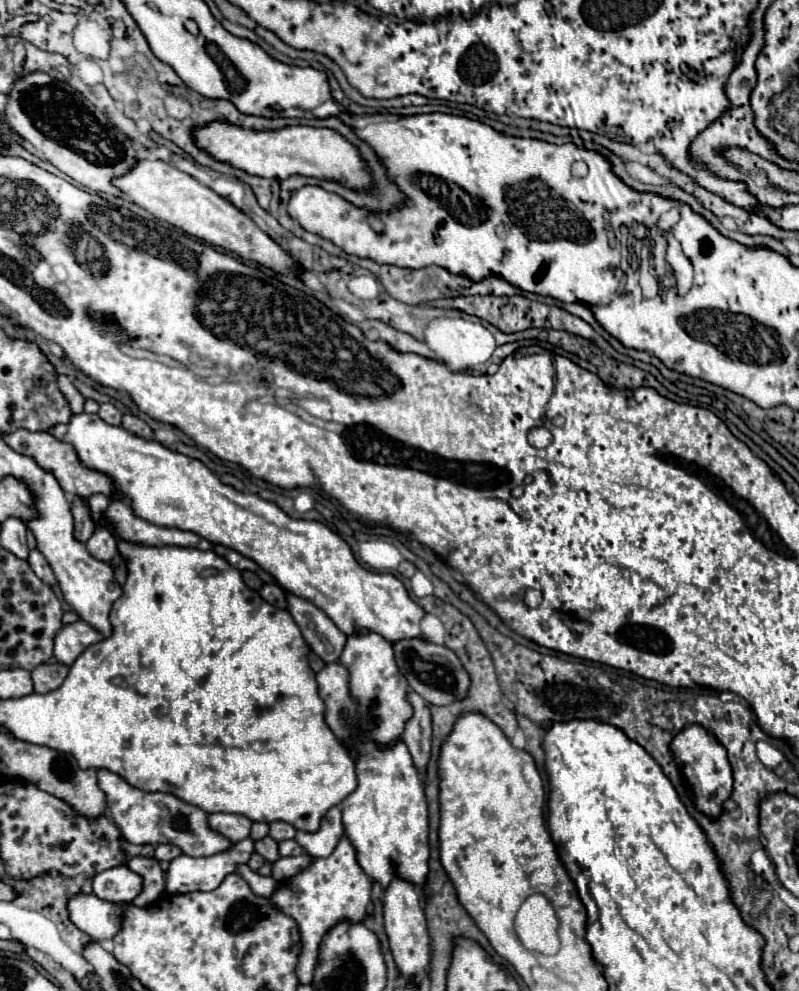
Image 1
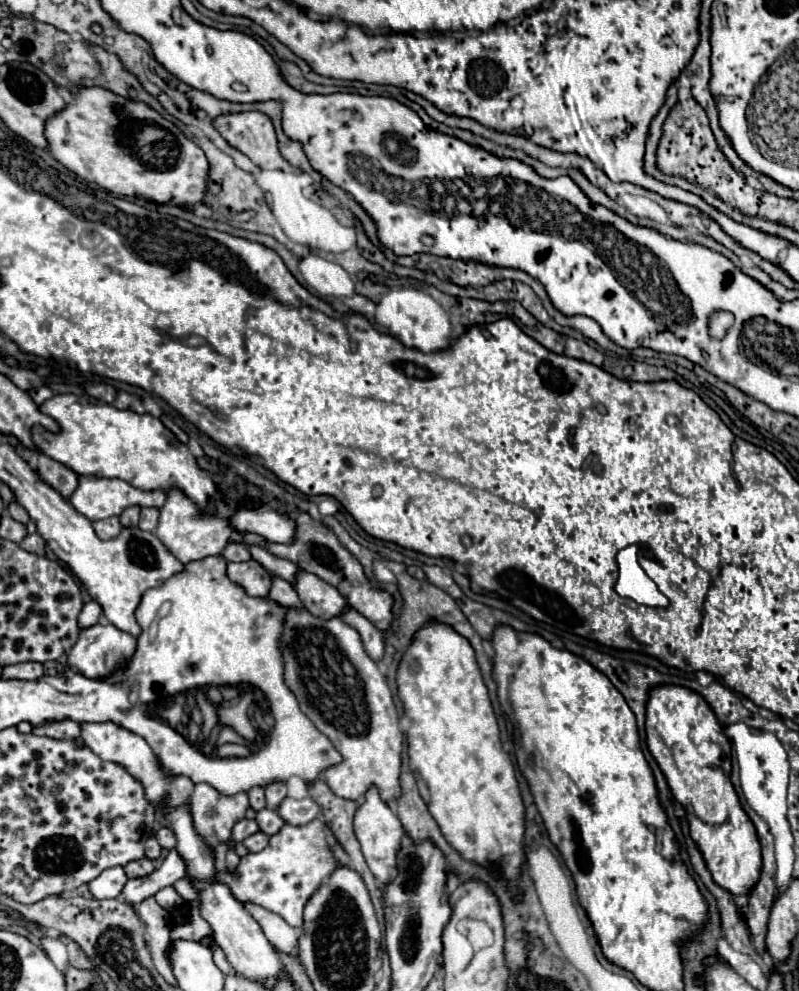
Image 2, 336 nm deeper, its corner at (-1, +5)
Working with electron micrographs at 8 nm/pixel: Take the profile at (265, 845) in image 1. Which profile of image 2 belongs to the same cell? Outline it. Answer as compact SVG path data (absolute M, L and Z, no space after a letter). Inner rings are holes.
M243 818L241 822L237 822L237 824L233 826L233 836L231 836L231 838L233 838L235 842L243 842L247 836L251 836L251 834L255 834L255 832L259 832L257 822Z

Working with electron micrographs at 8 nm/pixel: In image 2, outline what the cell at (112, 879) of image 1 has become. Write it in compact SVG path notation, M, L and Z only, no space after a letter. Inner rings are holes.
M121 866L109 868L109 870L103 870L93 882L89 882L89 892L95 898L119 898L127 880L129 878Z

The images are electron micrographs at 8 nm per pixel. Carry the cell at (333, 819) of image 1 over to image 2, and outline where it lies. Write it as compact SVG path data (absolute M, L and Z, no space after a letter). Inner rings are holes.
M285 798L285 802L279 806L277 812L291 826L305 826L321 814L321 806L313 798L303 798L303 800Z

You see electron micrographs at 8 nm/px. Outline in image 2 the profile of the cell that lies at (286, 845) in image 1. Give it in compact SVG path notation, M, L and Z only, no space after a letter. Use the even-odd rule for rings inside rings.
M263 808L261 812L257 812L257 818L255 820L257 820L261 832L265 832L267 836L275 836L285 826L283 818L277 812L269 810L269 808Z

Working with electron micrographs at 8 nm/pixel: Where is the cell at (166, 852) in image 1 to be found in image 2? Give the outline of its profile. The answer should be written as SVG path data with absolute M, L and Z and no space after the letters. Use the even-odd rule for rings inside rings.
M161 828L161 830L155 834L155 838L159 840L161 848L173 850L173 848L177 846L177 838L175 838L175 834L173 834L173 830L171 830L171 828Z

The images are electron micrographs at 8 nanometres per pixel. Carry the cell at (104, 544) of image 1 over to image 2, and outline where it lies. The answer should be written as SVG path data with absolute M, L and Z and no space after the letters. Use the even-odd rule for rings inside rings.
M117 516L105 518L105 520L97 520L97 522L93 522L93 528L95 528L95 532L97 532L97 536L101 540L117 538L119 532L121 532L121 524L119 524L119 518Z

